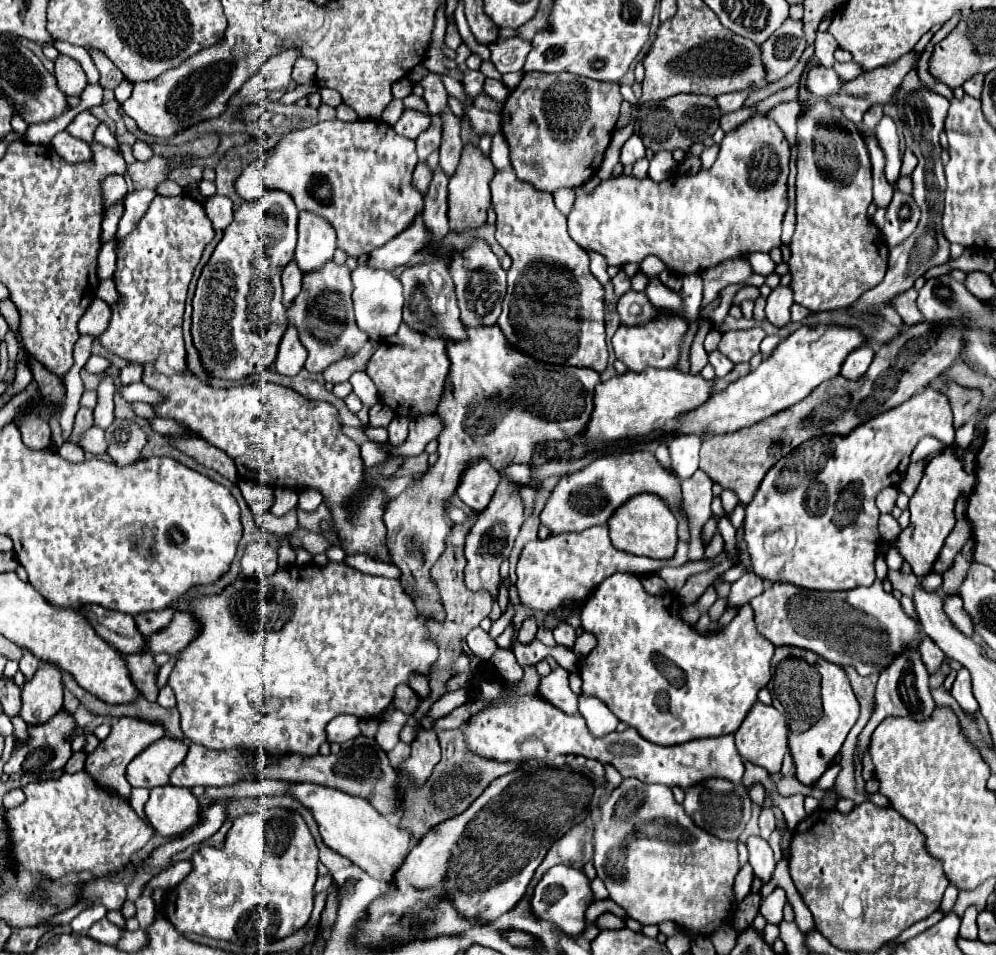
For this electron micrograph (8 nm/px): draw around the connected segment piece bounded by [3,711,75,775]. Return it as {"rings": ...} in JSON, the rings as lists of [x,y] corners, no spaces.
{"rings":[[[59,711],[51,721],[47,721],[45,725],[29,725],[29,743],[23,747],[17,747],[15,753],[11,755],[11,759],[7,761],[7,765],[3,767],[5,775],[11,773],[21,773],[21,775],[43,775],[45,771],[55,771],[55,769],[63,769],[65,763],[71,757],[71,743],[65,739],[67,733],[71,733],[75,729],[75,721],[71,715],[65,715],[65,711]]]}

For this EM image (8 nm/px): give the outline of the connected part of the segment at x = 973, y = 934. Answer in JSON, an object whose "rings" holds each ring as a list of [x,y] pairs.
{"rings":[[[975,905],[967,907],[967,911],[965,911],[965,915],[963,915],[961,931],[959,931],[961,937],[965,937],[965,939],[977,939],[977,923],[975,923],[977,915],[979,915],[979,909],[977,909]]]}

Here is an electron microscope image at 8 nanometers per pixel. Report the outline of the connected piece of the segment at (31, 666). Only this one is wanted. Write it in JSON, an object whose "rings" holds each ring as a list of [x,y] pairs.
{"rings":[[[25,651],[25,655],[23,655],[23,659],[19,661],[19,671],[25,675],[25,683],[35,675],[35,671],[37,671],[37,667],[39,667],[39,661],[37,661],[37,657],[33,657],[29,651]]]}

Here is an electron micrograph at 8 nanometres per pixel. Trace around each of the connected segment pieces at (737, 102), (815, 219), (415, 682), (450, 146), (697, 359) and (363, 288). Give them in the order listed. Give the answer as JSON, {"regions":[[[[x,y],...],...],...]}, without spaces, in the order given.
{"regions":[[[[751,89],[749,91],[735,91],[735,93],[729,93],[729,95],[721,95],[721,97],[717,97],[717,103],[719,103],[723,113],[731,113],[731,111],[737,111],[743,105],[743,101],[747,99],[749,93],[751,93]]],[[[799,143],[797,167],[797,229],[789,245],[789,287],[793,289],[795,303],[811,311],[849,307],[867,289],[881,283],[887,271],[889,251],[867,213],[873,201],[871,167],[859,167],[859,175],[849,185],[839,185],[817,167],[813,149],[803,143]]],[[[411,675],[408,685],[415,691],[421,698],[427,697],[431,690],[428,686],[428,681],[423,675]]],[[[445,109],[445,113],[441,115],[443,119],[443,139],[441,139],[441,157],[439,157],[439,167],[441,171],[451,177],[453,171],[457,169],[459,157],[461,157],[461,137],[459,137],[459,129],[461,123],[459,119],[451,113],[451,109]]],[[[701,325],[697,337],[695,337],[693,345],[691,345],[691,373],[693,373],[693,375],[701,373],[701,369],[707,365],[707,353],[705,353],[705,349],[703,349],[703,339],[705,339],[705,335],[707,335],[707,327],[709,327],[709,325]]],[[[359,265],[351,273],[355,291],[353,291],[353,309],[355,309],[355,321],[361,331],[369,335],[371,341],[381,341],[393,333],[397,333],[401,325],[401,309],[403,309],[403,293],[401,293],[401,281],[389,273],[389,271],[377,271],[367,265]]]]}

